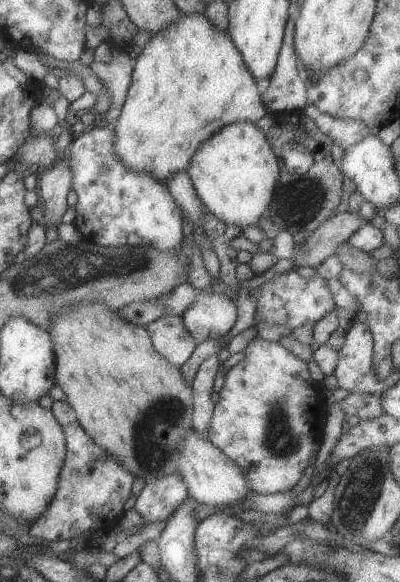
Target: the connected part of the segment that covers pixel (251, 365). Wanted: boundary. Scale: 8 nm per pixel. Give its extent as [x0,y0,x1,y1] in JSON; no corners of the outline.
[208,335,327,494]

